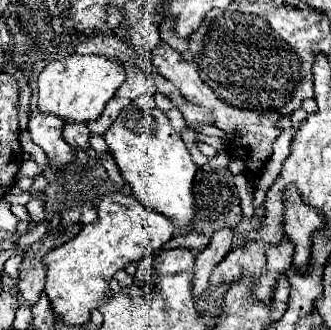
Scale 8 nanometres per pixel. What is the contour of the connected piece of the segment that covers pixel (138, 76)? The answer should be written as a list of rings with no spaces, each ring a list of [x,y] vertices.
[[[125,64],[125,84],[119,86],[119,90],[115,92],[115,98],[129,98],[129,100],[135,100],[143,94],[155,94],[155,84],[153,80],[143,74],[143,70],[135,64]]]

